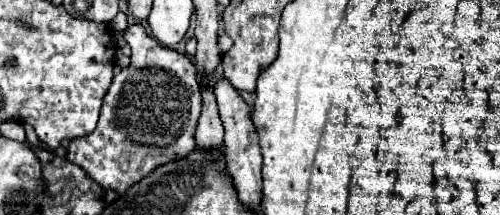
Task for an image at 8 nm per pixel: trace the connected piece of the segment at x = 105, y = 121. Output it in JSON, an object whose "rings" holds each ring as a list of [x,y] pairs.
{"rings":[[[136,23],[124,33],[132,47],[132,63],[114,75],[104,97],[96,129],[82,139],[70,141],[66,157],[82,167],[98,185],[124,193],[144,173],[172,157],[186,157],[196,147],[196,123],[200,117],[200,85],[190,57],[164,47]]]}

